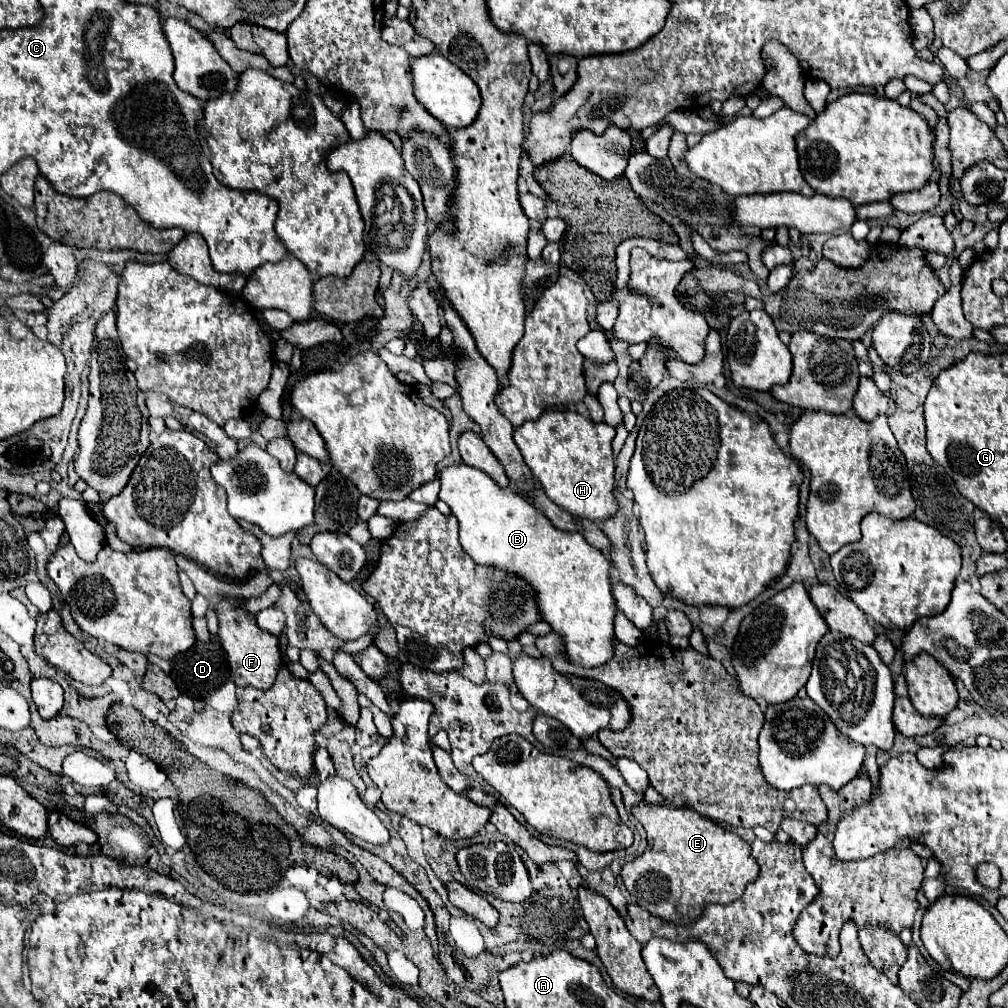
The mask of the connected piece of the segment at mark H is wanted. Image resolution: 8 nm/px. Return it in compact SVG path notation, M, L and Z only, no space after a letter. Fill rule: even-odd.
M545 411L537 421L527 421L517 427L513 437L533 477L553 503L591 521L605 521L605 517L611 517L617 511L613 499L613 427L595 423L575 411Z

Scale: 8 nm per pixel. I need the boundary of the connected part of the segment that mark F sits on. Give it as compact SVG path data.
M221 599L217 603L219 639L227 653L231 679L239 687L255 687L259 691L267 691L275 683L277 671L281 669L281 653L277 647L277 639L269 633L261 633L261 629L257 629L255 617L239 611L239 603L241 601L235 599Z

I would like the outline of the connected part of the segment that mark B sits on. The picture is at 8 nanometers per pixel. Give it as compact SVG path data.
M451 465L439 473L441 491L439 499L451 507L451 513L459 521L459 543L467 555L479 565L491 565L517 579L523 579L535 593L535 603L541 621L551 625L551 631L561 637L563 651L569 663L579 667L605 665L615 655L615 597L611 587L611 561L595 547L591 547L583 535L557 529L541 511L537 511L517 491L501 489L483 471L469 465Z

